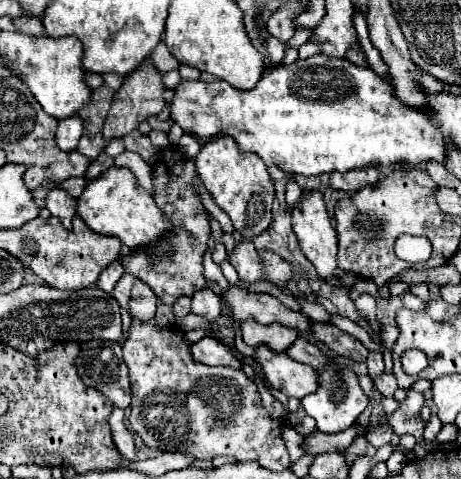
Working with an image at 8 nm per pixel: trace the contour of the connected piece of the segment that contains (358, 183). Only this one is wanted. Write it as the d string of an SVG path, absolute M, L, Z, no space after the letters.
M366 166L362 170L350 170L350 172L332 172L328 180L330 188L342 192L356 192L376 182L378 182L378 170L374 166Z

